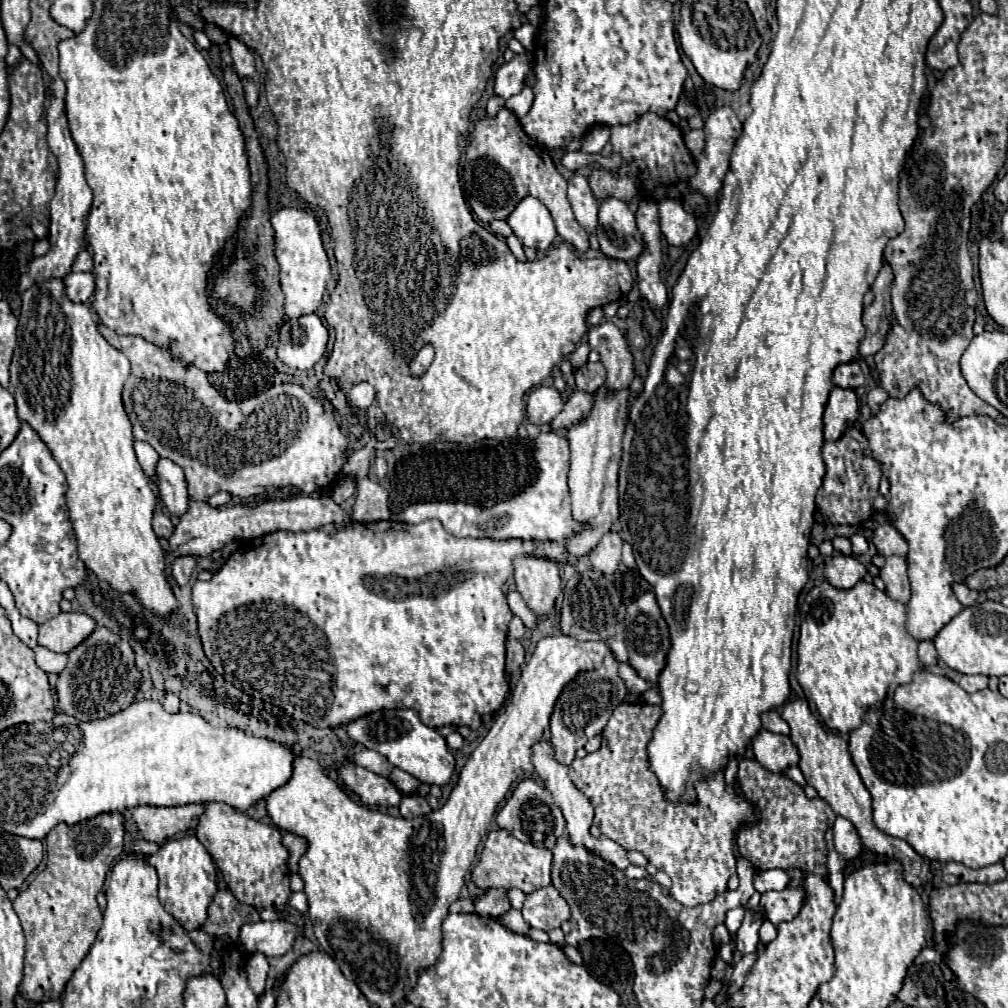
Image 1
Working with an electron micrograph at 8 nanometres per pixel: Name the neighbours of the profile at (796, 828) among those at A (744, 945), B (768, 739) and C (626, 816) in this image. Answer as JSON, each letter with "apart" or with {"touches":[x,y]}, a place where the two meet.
{"A":"apart","B":{"touches":[764,766]},"C":{"touches":[751,804]}}

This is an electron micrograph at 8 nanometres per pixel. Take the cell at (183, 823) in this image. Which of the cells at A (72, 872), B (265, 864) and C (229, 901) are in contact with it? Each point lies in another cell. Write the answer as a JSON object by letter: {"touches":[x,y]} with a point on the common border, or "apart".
{"A":{"touches":[123,826]},"B":{"touches":[199,816]},"C":"apart"}

